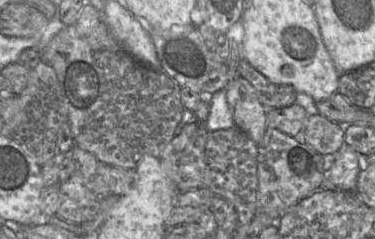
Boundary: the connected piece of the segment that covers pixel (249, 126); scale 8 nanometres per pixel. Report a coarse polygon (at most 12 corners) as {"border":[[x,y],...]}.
{"border":[[244,94],[232,110],[235,127],[259,143],[267,110]]}

